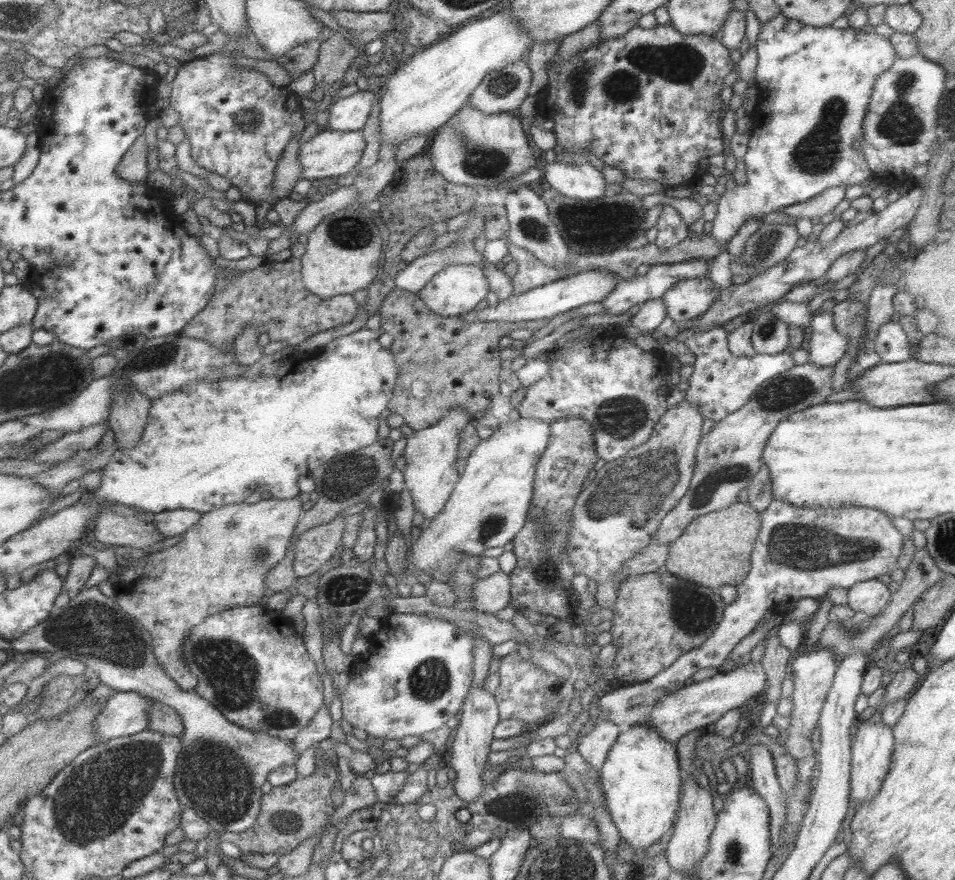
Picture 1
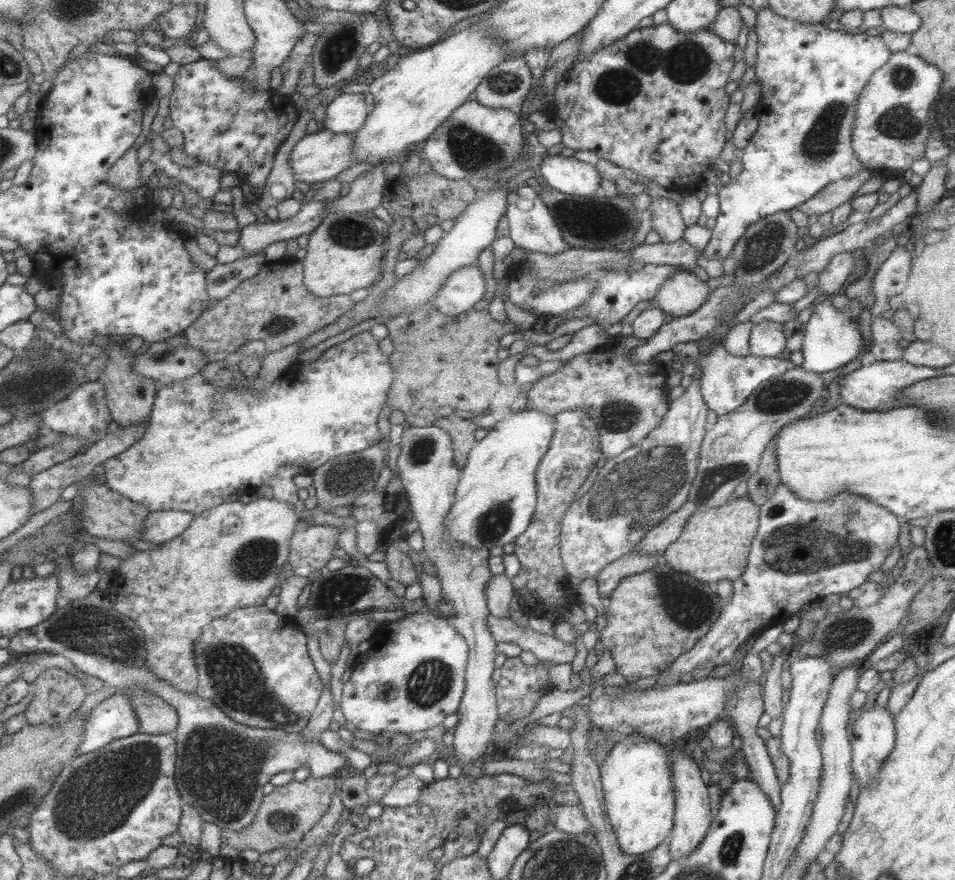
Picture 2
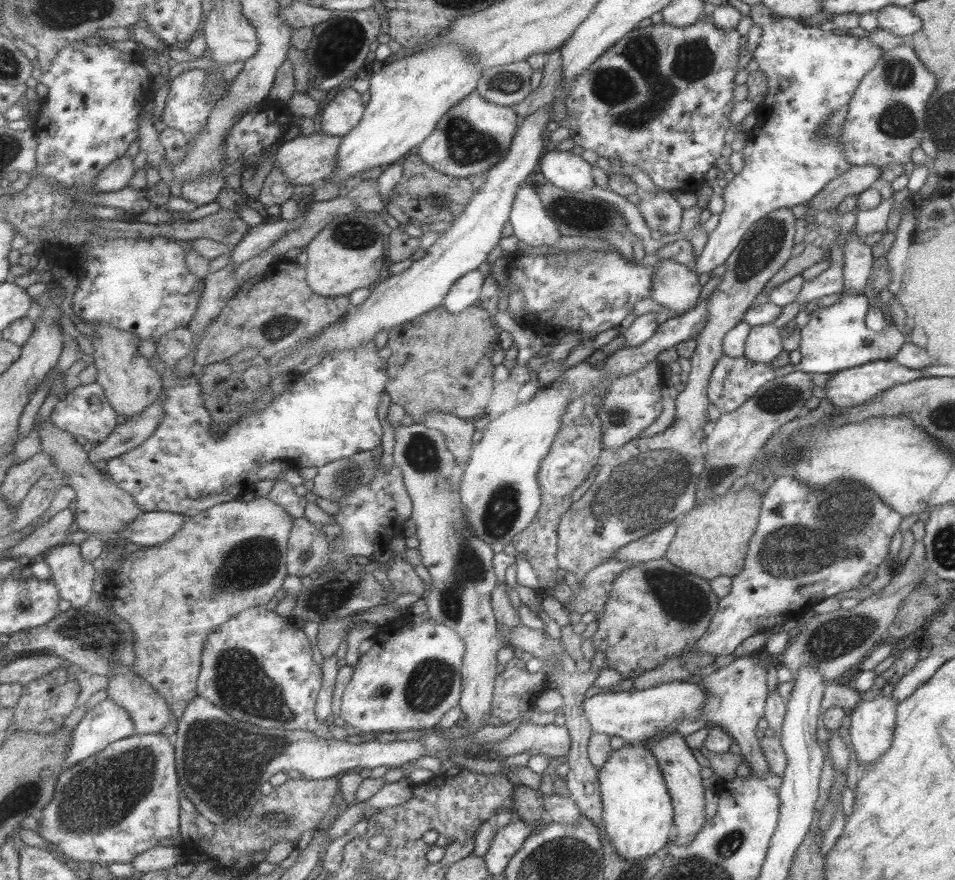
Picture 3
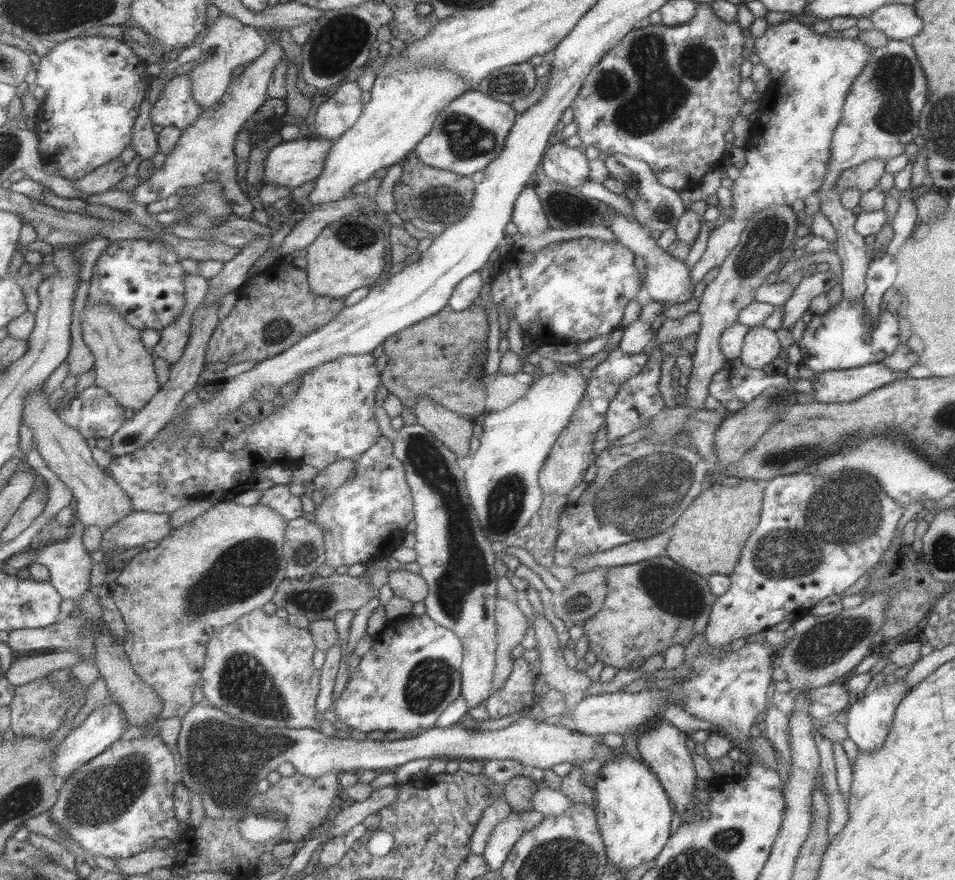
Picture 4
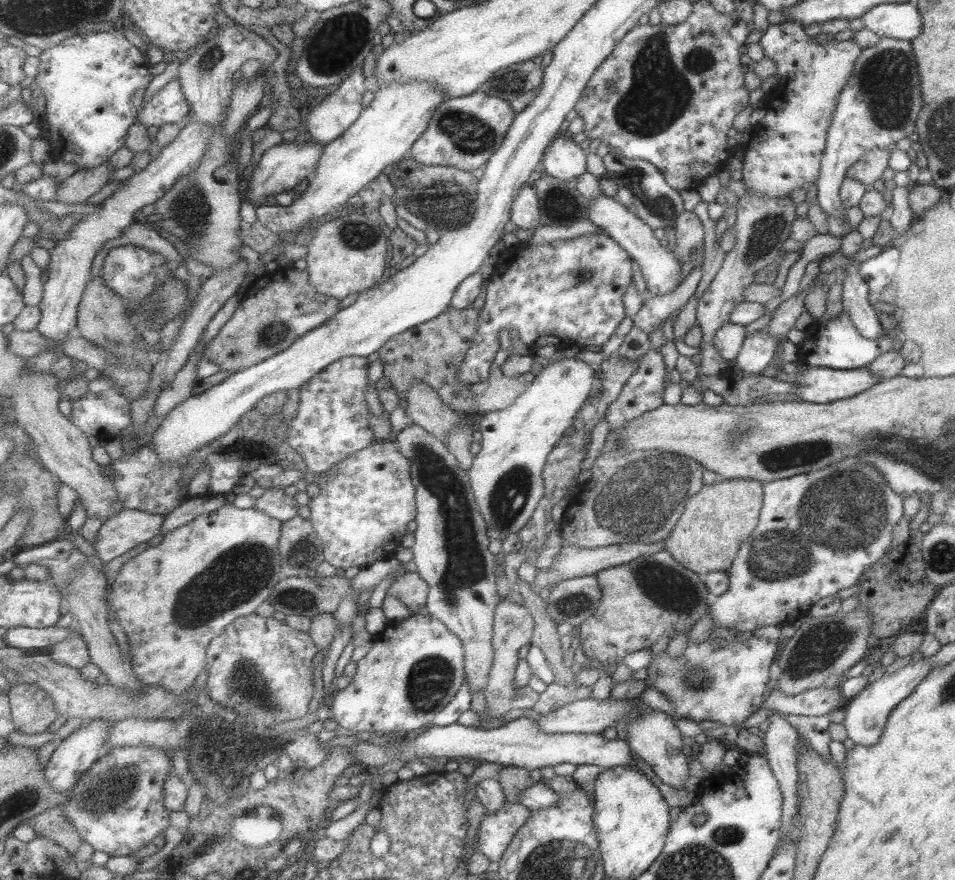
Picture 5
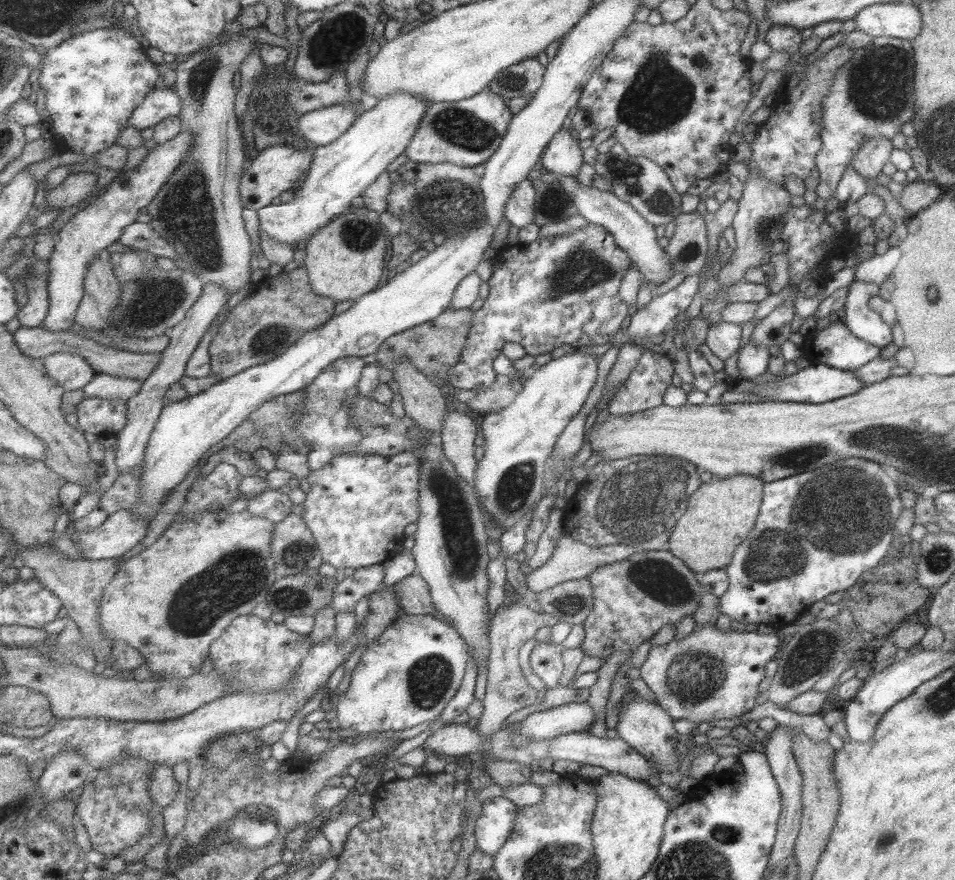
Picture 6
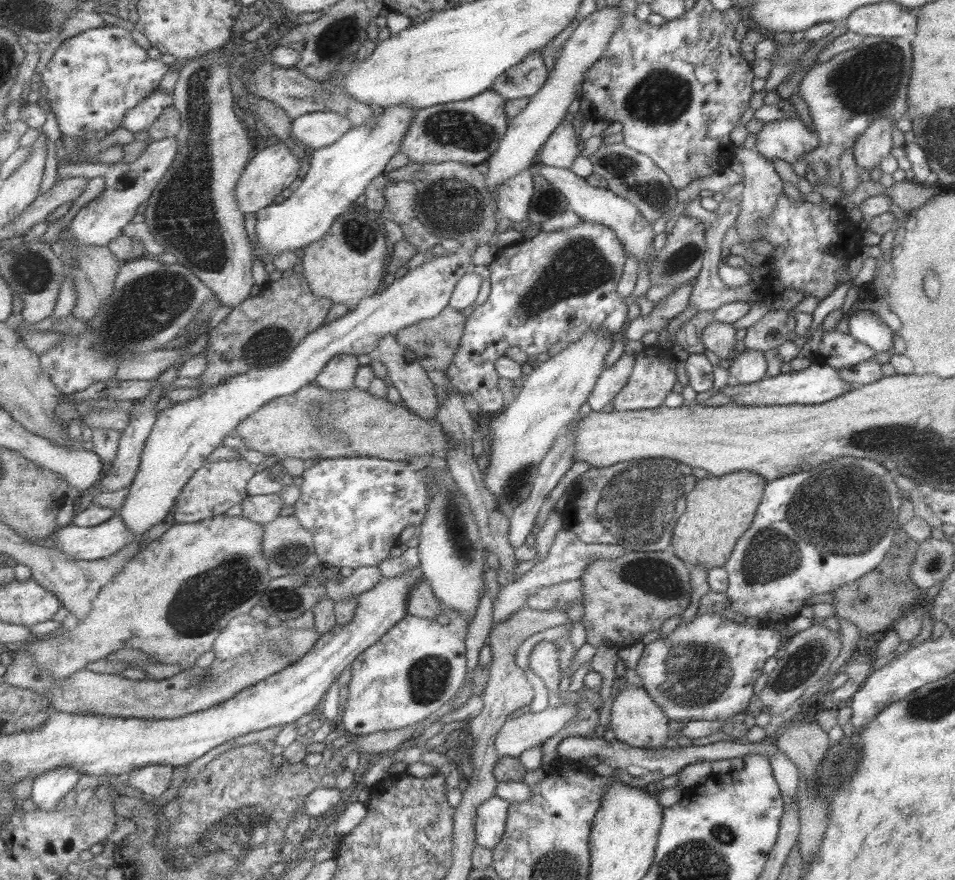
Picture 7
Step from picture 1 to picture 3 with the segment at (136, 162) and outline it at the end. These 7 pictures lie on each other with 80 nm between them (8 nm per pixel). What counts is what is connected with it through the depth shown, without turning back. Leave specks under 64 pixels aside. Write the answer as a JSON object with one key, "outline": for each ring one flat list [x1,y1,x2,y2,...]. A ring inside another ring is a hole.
{"outline":[[123,156,116,162,113,162,103,173,97,178,93,188,97,188,99,192,116,192,123,188,129,187,129,182,133,180,133,176,137,172,133,156]]}

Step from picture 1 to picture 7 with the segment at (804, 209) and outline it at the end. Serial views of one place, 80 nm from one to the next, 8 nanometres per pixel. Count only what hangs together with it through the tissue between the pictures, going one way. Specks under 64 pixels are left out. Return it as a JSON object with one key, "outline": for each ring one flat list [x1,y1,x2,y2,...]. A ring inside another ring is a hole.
{"outline":[[877,119,865,129,863,135,853,143,853,159,861,170,871,171,877,168,879,161,892,150,891,131,893,121]]}

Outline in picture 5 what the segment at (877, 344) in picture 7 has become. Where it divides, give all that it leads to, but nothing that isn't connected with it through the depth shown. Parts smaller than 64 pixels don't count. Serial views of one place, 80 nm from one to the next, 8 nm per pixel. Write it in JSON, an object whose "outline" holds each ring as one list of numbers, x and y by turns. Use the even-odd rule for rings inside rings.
{"outline":[[853,262,851,266,843,268,845,279,842,280,842,310,849,313,853,326,863,338,873,340,882,336,883,329,868,301,867,283,857,272,859,264]]}

